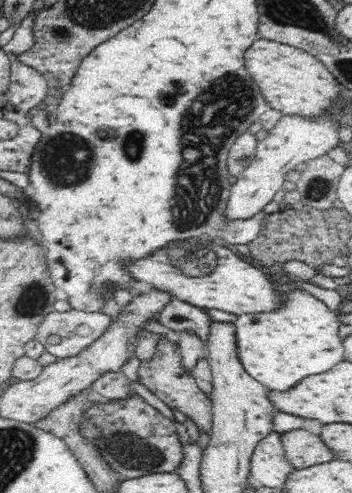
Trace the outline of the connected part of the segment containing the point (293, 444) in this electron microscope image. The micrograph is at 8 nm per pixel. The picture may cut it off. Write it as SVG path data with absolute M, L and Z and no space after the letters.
M303 428L281 434L281 442L286 459L294 470L306 469L336 459L321 436Z

